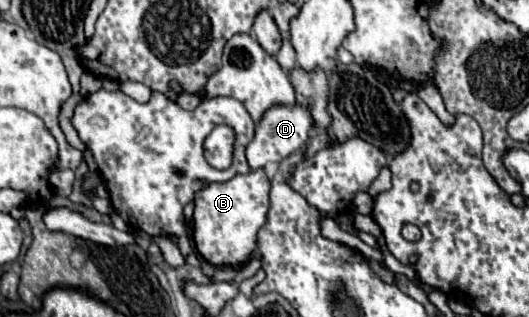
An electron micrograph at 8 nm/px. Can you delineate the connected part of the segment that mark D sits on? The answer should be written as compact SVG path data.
M278 105L278 107L272 107L270 111L266 111L266 115L262 117L262 121L256 127L254 139L250 141L250 145L246 149L250 169L262 169L266 163L280 163L282 159L286 159L294 151L302 149L308 141L308 131L312 127L314 125L310 119L310 111L300 105L294 105L294 107Z

